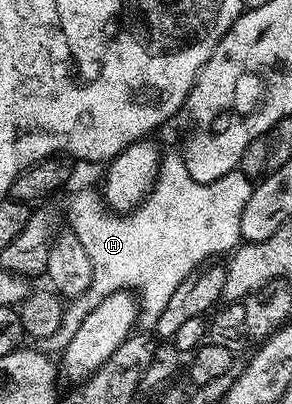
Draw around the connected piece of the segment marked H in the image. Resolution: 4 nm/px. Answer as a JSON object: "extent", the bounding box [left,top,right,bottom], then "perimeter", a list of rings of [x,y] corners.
{"extent":[37,152,251,355],"perimeter":[[[174,152],[161,155],[158,178],[150,186],[145,197],[129,212],[112,212],[99,191],[98,194],[94,190],[76,191],[66,206],[66,218],[70,221],[67,222],[68,228],[78,237],[80,244],[84,244],[84,252],[92,264],[92,280],[90,287],[65,307],[62,323],[56,328],[56,332],[47,338],[37,339],[37,349],[48,355],[65,350],[68,340],[76,336],[76,328],[80,328],[84,316],[88,316],[88,312],[92,312],[92,308],[96,308],[96,304],[100,304],[100,300],[104,300],[109,294],[122,291],[133,292],[136,295],[137,321],[141,325],[146,325],[143,326],[146,328],[157,327],[160,312],[164,312],[172,292],[180,288],[180,280],[184,280],[184,276],[188,276],[207,260],[213,259],[210,258],[213,254],[229,255],[242,242],[240,216],[244,212],[244,204],[248,204],[251,189],[251,179],[239,169],[220,176],[220,180],[192,180],[192,176],[188,176],[188,168],[181,153]]]}

